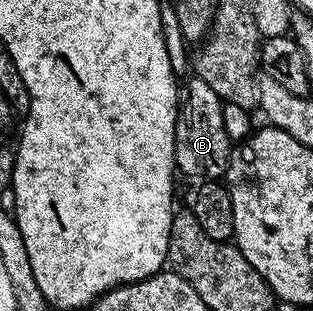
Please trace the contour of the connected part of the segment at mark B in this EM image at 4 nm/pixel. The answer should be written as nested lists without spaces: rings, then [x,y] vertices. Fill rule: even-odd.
[[[192,75],[187,81],[188,90],[183,90],[176,114],[176,168],[183,176],[200,177],[196,179],[223,178],[230,156],[230,140],[223,126],[225,102],[201,77]]]

